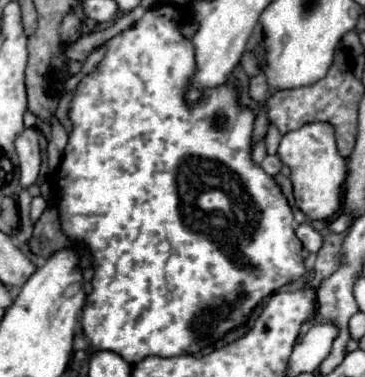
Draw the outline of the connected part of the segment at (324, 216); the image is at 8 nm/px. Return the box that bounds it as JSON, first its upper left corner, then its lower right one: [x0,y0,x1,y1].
[279,121,347,221]

